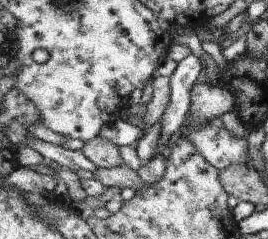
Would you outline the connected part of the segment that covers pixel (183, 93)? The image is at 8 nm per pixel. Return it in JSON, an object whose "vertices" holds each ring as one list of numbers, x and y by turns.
{"vertices":[[190,54,178,62,177,68,170,76,170,101,160,119,161,139,157,155,168,145,171,136,184,127,191,103,191,87,202,74,201,61]]}

